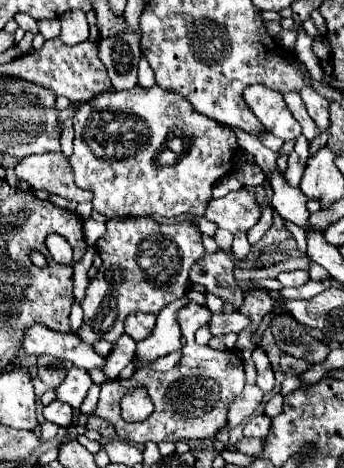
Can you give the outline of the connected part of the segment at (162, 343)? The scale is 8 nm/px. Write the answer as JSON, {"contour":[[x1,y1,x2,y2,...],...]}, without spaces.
{"contour":[[189,279,187,283,187,291,183,295,183,299,177,299,175,303,169,303,159,315,157,315,157,325,153,329,153,333,137,343,137,351,135,351,135,359,143,365,153,363,159,357,165,357,173,351,181,349,181,331,179,331,179,321,177,321,177,313,181,307,185,307,189,303,187,293,191,291,193,283]]}

